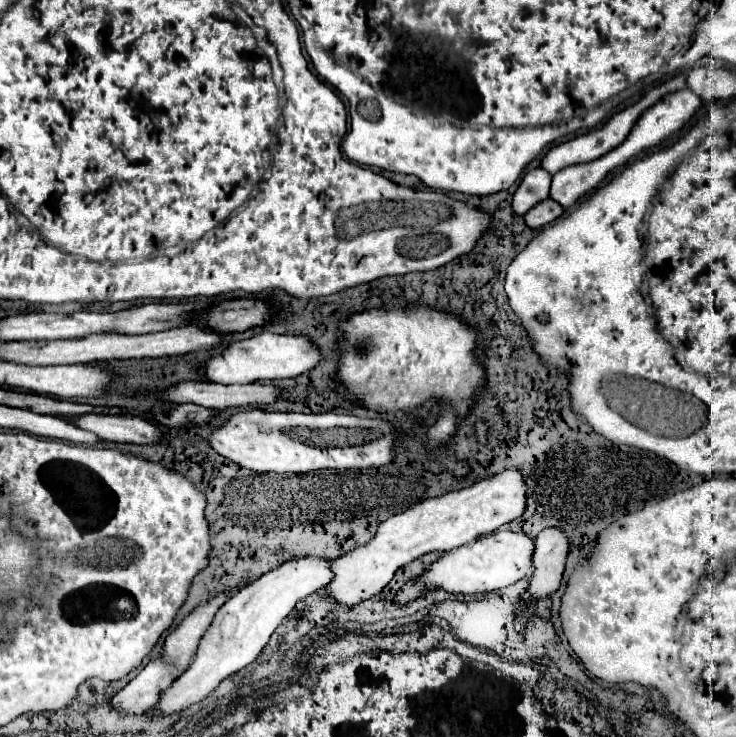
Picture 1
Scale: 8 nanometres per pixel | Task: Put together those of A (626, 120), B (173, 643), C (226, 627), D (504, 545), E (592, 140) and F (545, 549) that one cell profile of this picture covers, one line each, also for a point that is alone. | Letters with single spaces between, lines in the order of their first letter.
A E
B
C
D
F

